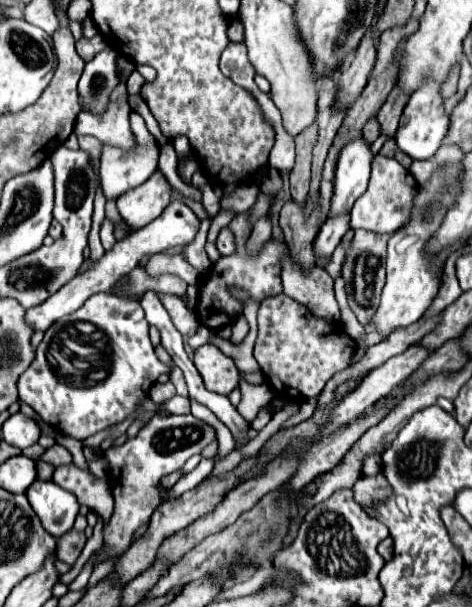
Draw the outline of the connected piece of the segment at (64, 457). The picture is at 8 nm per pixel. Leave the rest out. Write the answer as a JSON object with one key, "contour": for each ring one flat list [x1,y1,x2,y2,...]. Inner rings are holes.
{"contour":[[52,445,50,449,46,449,38,459,42,459,42,461,46,461,46,463,50,463,50,465,54,465,54,467,58,467,58,465,66,465,66,463,72,463,72,455,70,455,70,451,66,449,66,447,62,447,62,445]]}

